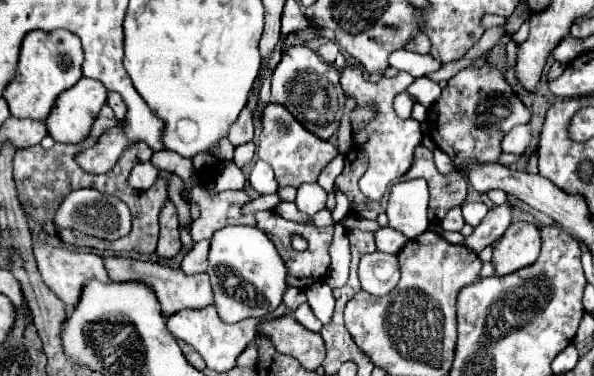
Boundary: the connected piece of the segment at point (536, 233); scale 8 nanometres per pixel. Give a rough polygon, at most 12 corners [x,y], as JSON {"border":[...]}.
{"border":[[514,222],[494,246],[496,274],[530,266],[540,254],[540,230]]}

